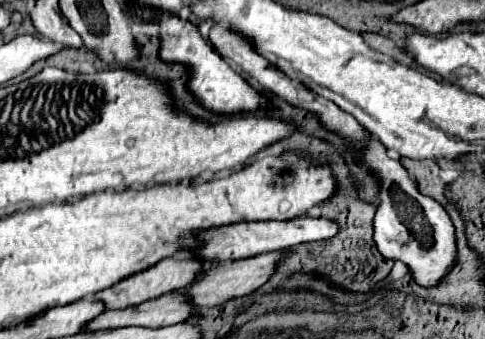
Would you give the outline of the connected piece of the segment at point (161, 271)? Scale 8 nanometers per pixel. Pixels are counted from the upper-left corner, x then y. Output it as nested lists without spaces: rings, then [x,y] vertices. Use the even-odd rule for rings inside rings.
[[[183,256],[183,258],[165,258],[153,266],[149,266],[147,270],[141,270],[141,272],[135,272],[119,282],[115,282],[111,288],[105,288],[101,292],[97,292],[93,296],[93,300],[105,304],[107,310],[113,310],[113,308],[129,308],[133,304],[141,304],[141,302],[147,302],[151,298],[157,298],[161,294],[167,294],[171,290],[177,290],[181,286],[189,286],[189,282],[193,282],[193,276],[197,276],[199,272],[203,270],[203,264],[197,260],[197,258],[191,258],[191,256]]]

